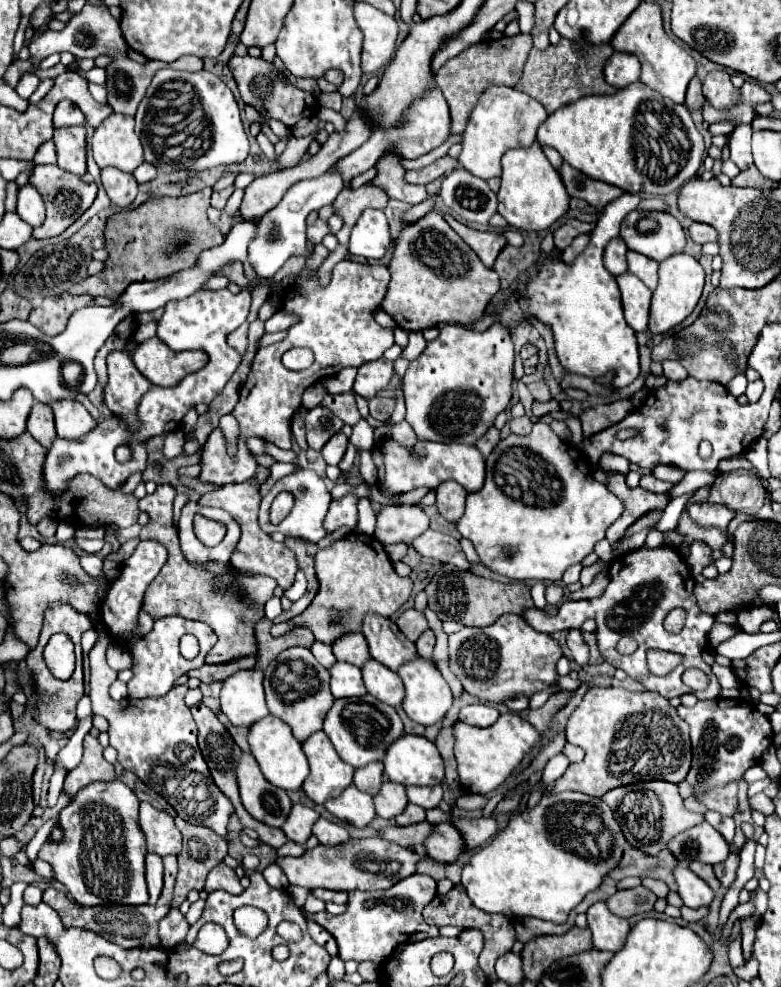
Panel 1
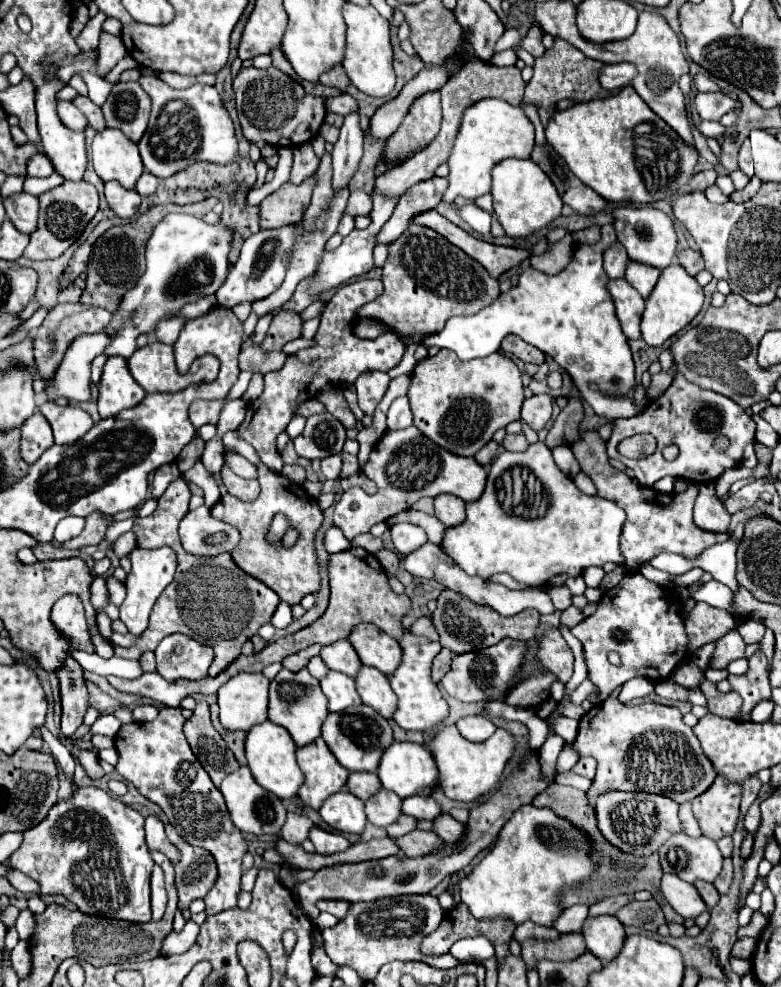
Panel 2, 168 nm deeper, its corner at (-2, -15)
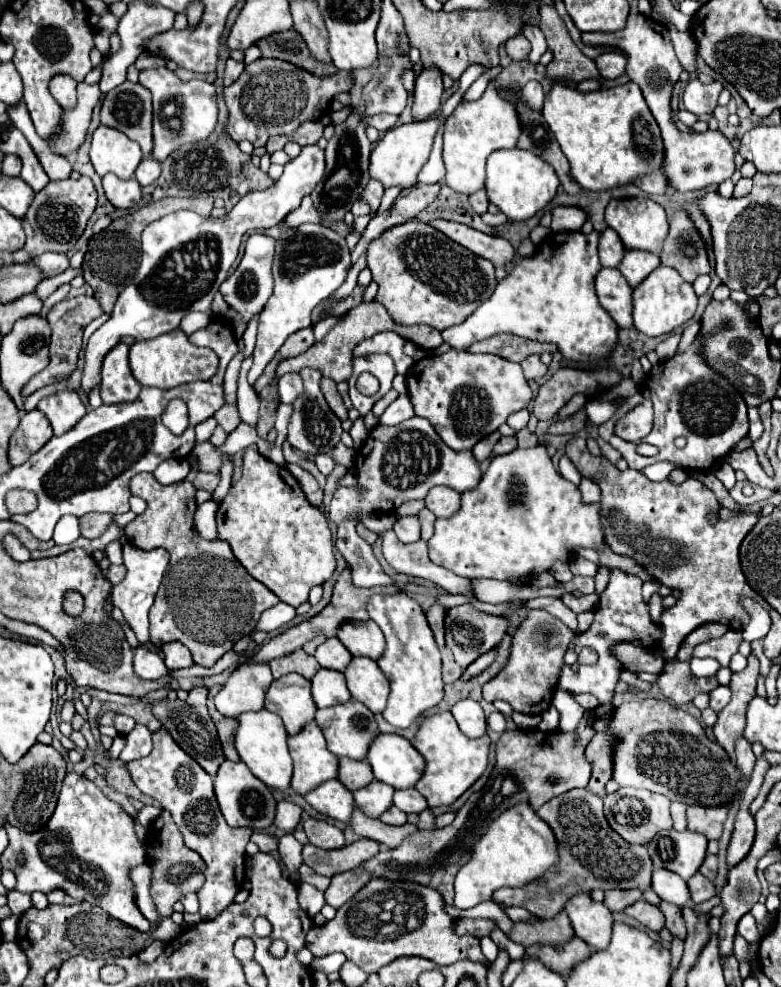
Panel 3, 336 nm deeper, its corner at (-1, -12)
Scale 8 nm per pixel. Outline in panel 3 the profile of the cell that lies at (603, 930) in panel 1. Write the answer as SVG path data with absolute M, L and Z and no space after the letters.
M576 893L568 899L564 911L572 921L576 937L586 941L596 951L608 947L614 919L604 903L594 901L590 893Z

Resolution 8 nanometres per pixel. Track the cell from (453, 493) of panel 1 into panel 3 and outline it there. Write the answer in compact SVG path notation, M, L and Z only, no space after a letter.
M434 487L426 495L426 507L436 517L452 517L460 509L460 493L450 487Z

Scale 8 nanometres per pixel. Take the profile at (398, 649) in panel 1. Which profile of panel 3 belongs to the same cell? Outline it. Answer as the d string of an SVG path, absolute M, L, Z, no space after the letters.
M348 621L344 625L340 625L338 635L336 635L344 647L352 653L352 655L360 655L360 657L368 657L378 661L384 653L384 635L380 633L380 627L374 621Z

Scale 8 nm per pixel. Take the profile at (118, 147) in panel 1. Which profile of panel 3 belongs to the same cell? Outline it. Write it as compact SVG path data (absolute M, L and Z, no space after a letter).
M100 125L92 133L92 147L90 147L90 161L100 177L106 173L114 173L120 179L134 177L136 167L144 159L140 145L128 139L124 133Z

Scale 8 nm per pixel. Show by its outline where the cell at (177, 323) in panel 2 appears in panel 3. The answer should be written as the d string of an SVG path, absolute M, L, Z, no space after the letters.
M206 311L206 313L188 313L182 323L180 323L180 329L190 335L194 333L196 329L204 329L204 325L208 325L208 321L212 321L214 313L212 311Z

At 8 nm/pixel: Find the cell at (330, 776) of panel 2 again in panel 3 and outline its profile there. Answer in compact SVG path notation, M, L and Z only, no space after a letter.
M314 721L306 723L296 735L288 737L288 749L294 761L290 785L296 793L306 795L316 785L336 779L338 757L326 749L324 735Z

